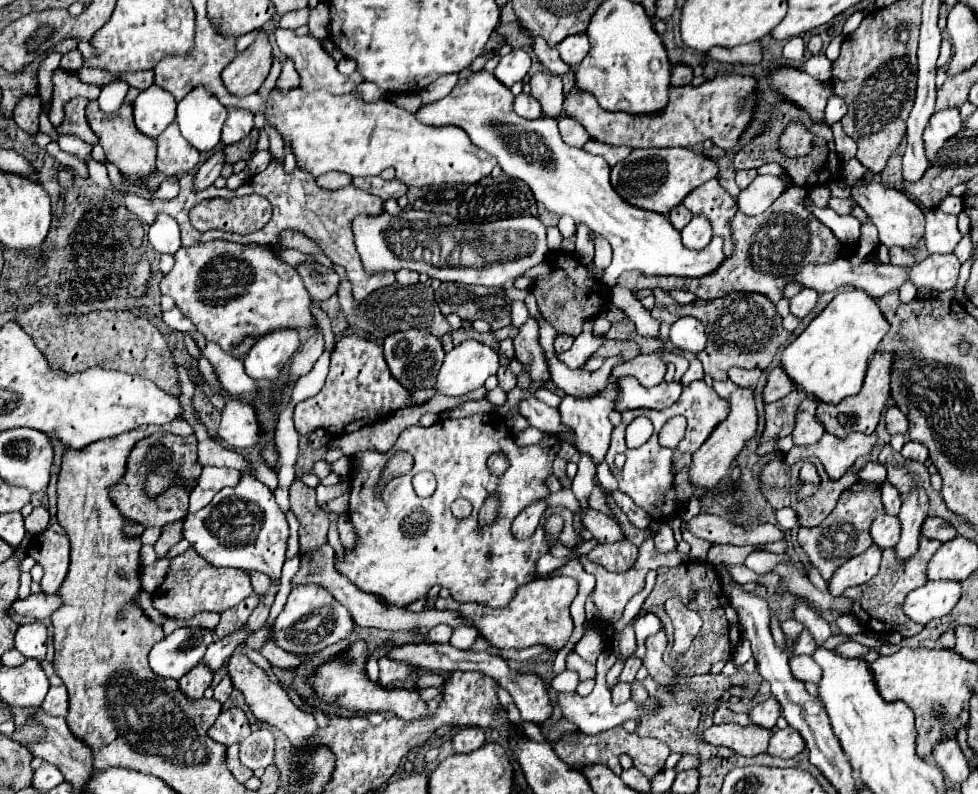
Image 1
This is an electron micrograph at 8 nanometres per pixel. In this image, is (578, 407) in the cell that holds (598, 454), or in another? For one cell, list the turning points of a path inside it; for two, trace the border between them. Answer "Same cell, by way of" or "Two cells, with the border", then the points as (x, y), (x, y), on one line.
Same cell, by way of (597, 427)

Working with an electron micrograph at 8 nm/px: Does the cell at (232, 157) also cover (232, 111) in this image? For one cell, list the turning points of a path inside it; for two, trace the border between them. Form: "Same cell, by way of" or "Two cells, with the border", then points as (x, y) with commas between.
Two cells, with the border (226, 146), (230, 146), (231, 144), (234, 144), (235, 142), (242, 140), (246, 135), (249, 135), (250, 131), (254, 128)

